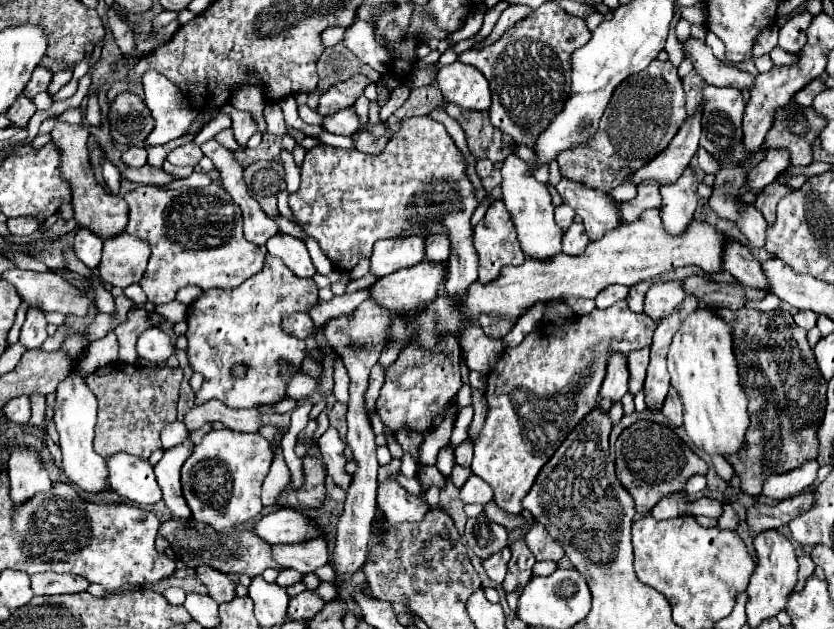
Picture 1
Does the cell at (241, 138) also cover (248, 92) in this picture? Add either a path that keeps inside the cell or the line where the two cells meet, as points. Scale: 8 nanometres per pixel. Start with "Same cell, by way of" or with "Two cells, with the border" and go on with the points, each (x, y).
Two cells, with the border (230, 103), (232, 105), (232, 108), (235, 108), (239, 111), (249, 112), (252, 115), (252, 120), (254, 120), (257, 126), (257, 133)

